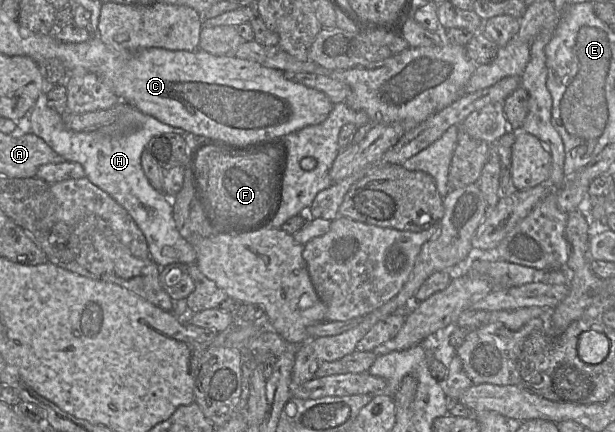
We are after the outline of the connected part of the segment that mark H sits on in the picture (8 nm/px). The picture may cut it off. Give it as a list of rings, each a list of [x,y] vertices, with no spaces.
[[[43,93],[38,98],[28,116],[19,124],[20,129],[27,129],[29,132],[42,138],[57,154],[62,156],[65,161],[77,162],[83,166],[86,178],[101,190],[108,193],[133,218],[145,236],[150,258],[160,268],[164,268],[165,266],[174,263],[196,263],[196,252],[194,248],[181,236],[176,227],[176,223],[173,218],[172,198],[170,200],[166,194],[156,190],[150,184],[144,174],[141,164],[142,153],[146,150],[146,146],[152,138],[166,133],[176,133],[185,137],[188,132],[181,128],[165,124],[152,116],[140,112],[134,107],[130,107],[129,110],[125,110],[123,116],[121,116],[115,123],[118,124],[118,126],[127,126],[129,131],[121,135],[109,135],[107,133],[102,133],[100,130],[90,132],[72,131],[65,126],[62,116],[48,106],[46,94]]]

